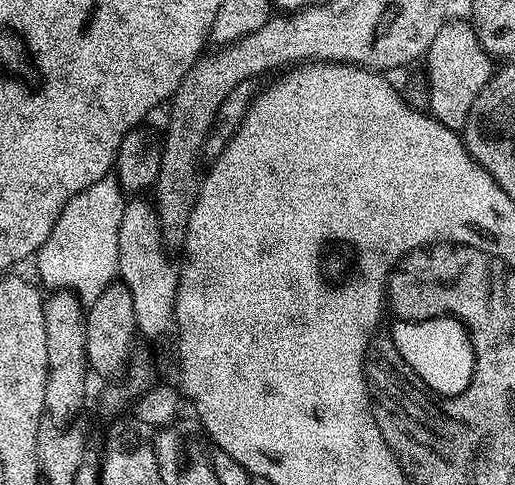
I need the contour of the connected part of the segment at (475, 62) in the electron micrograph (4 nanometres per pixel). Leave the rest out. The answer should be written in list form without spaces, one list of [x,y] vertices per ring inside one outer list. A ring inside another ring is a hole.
[[[451,18],[440,29],[440,33],[436,33],[424,56],[425,63],[424,78],[430,94],[429,114],[439,119],[448,129],[461,132],[476,97],[480,97],[495,74],[492,57],[482,48],[482,42],[467,20],[465,23],[462,19]]]

